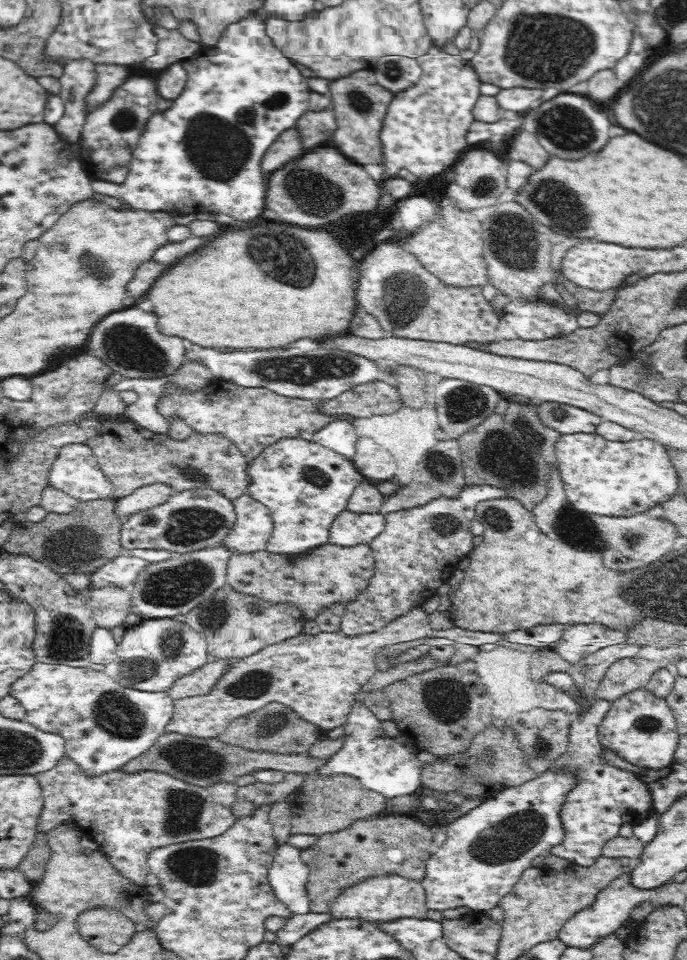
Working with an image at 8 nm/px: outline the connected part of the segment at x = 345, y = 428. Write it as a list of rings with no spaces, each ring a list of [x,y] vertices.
[[[334,419],[313,432],[311,441],[351,459],[355,455],[358,439],[355,426],[350,420]]]

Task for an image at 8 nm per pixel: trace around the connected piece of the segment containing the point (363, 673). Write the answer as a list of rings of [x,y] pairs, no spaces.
[[[421,607],[412,608],[376,632],[356,636],[346,636],[342,632],[320,632],[316,635],[302,632],[284,642],[266,646],[252,656],[234,659],[232,667],[221,680],[218,680],[209,694],[176,699],[174,713],[165,732],[175,732],[196,738],[216,738],[236,718],[256,712],[272,702],[284,704],[304,721],[319,726],[320,729],[330,731],[337,726],[344,726],[354,706],[355,694],[360,692],[361,687],[374,676],[377,655],[386,647],[392,647],[393,644],[417,643],[419,639],[434,638],[434,635],[441,636],[440,631],[430,627],[430,618]]]

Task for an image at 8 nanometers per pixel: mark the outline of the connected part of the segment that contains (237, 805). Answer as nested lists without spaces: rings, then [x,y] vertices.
[[[289,772],[276,784],[257,782],[238,786],[236,800],[230,810],[237,819],[253,816],[264,804],[284,801],[288,794],[300,789],[303,780],[303,774]]]

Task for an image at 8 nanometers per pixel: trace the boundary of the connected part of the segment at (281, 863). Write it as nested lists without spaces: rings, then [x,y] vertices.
[[[287,842],[277,847],[268,880],[279,902],[287,906],[292,915],[310,912],[306,894],[306,877],[309,872],[302,860],[301,849]]]

